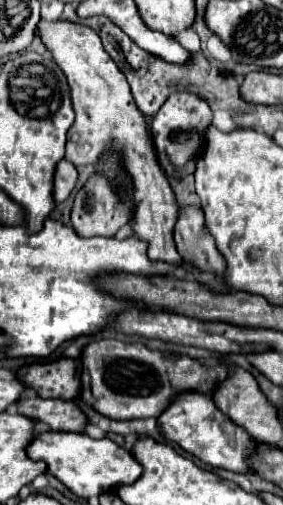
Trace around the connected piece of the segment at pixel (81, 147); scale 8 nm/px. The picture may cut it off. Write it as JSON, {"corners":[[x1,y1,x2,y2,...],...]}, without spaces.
{"corners":[[39,22,37,36,51,50,53,60,59,64,71,86,71,100,75,110,75,124,67,134,65,158,73,164,95,164,103,150,115,150,123,156,123,164,133,180,133,220,131,228,135,236,147,240,149,260,161,260,171,266,179,266,183,258,179,256,173,242,173,228,177,222,177,200,175,194,157,162,155,150,151,146,149,134,145,130,145,120,135,102,131,100,131,90,125,76,119,72,117,64,107,56,99,36,81,24,71,22]]}

